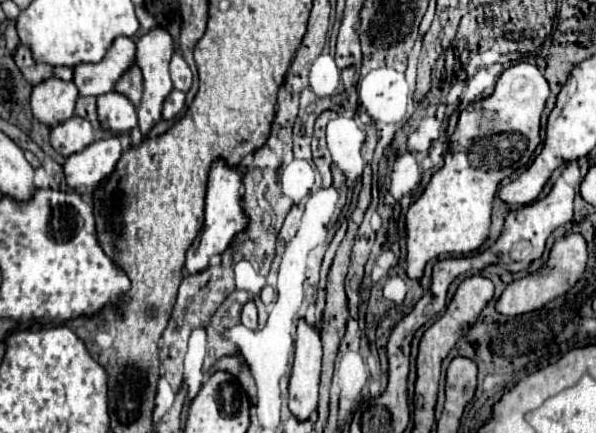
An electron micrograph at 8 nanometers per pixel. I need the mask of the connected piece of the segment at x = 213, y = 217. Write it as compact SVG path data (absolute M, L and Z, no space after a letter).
M216 160L210 176L208 176L208 192L206 192L206 220L202 230L198 232L198 236L194 238L194 242L190 244L188 252L186 252L186 264L184 268L190 274L202 272L208 266L208 260L212 254L220 254L228 248L232 236L236 232L240 232L246 226L246 216L242 214L240 208L240 188L242 188L242 172L240 170L232 170L224 164L224 160Z

